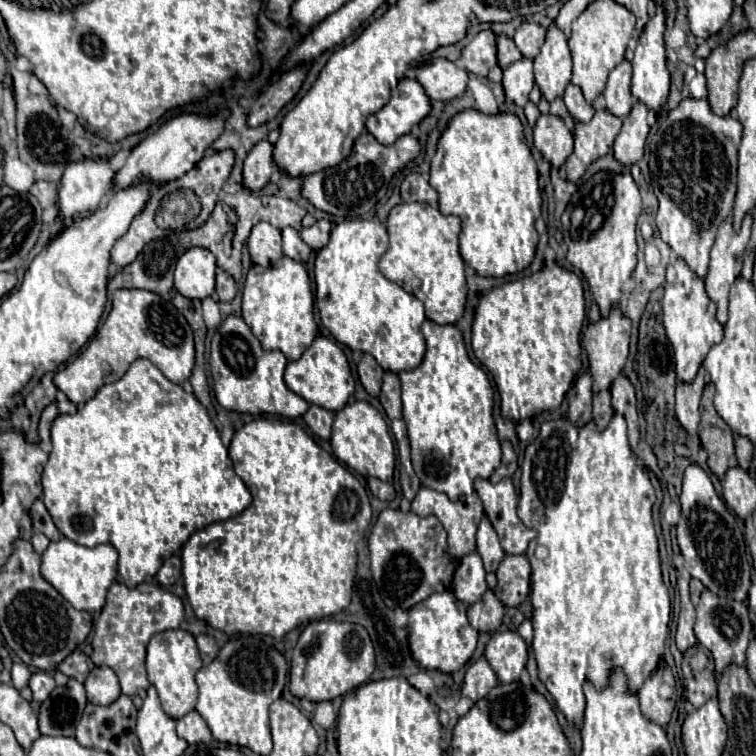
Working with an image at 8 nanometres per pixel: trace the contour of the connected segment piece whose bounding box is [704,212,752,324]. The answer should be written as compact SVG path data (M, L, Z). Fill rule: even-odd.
M752 212L746 214L738 232L734 230L732 218L728 216L722 222L722 226L718 226L716 242L710 250L710 266L704 282L708 296L718 304L716 318L722 324L728 320L728 292L742 270L742 256L750 240L750 228L752 228Z

